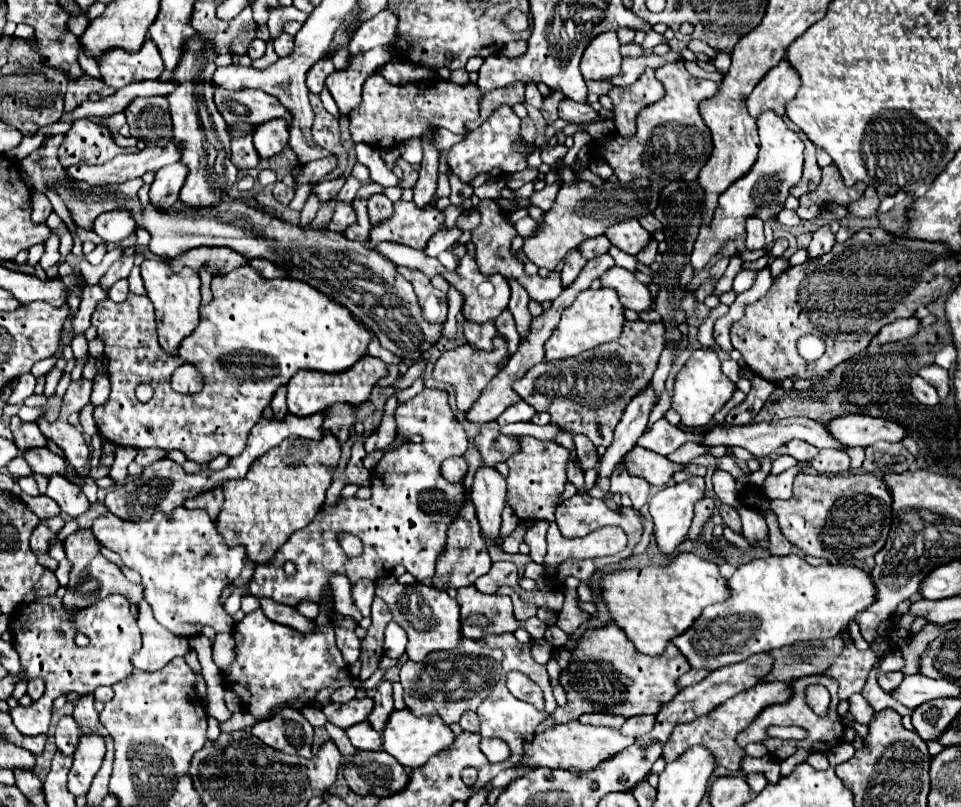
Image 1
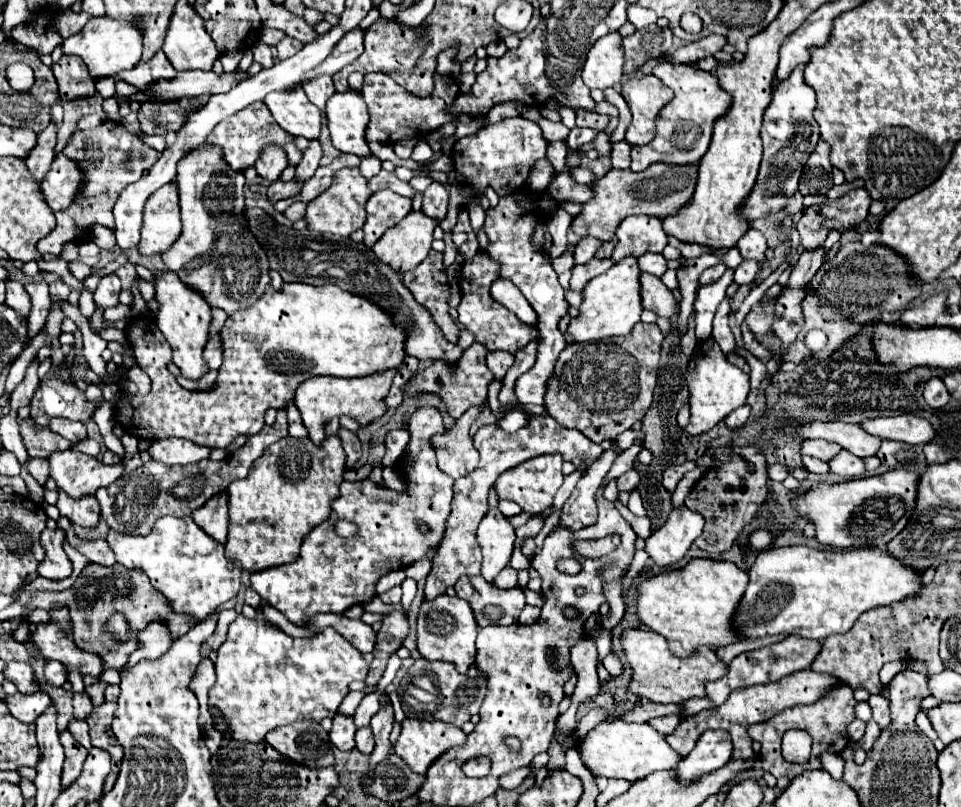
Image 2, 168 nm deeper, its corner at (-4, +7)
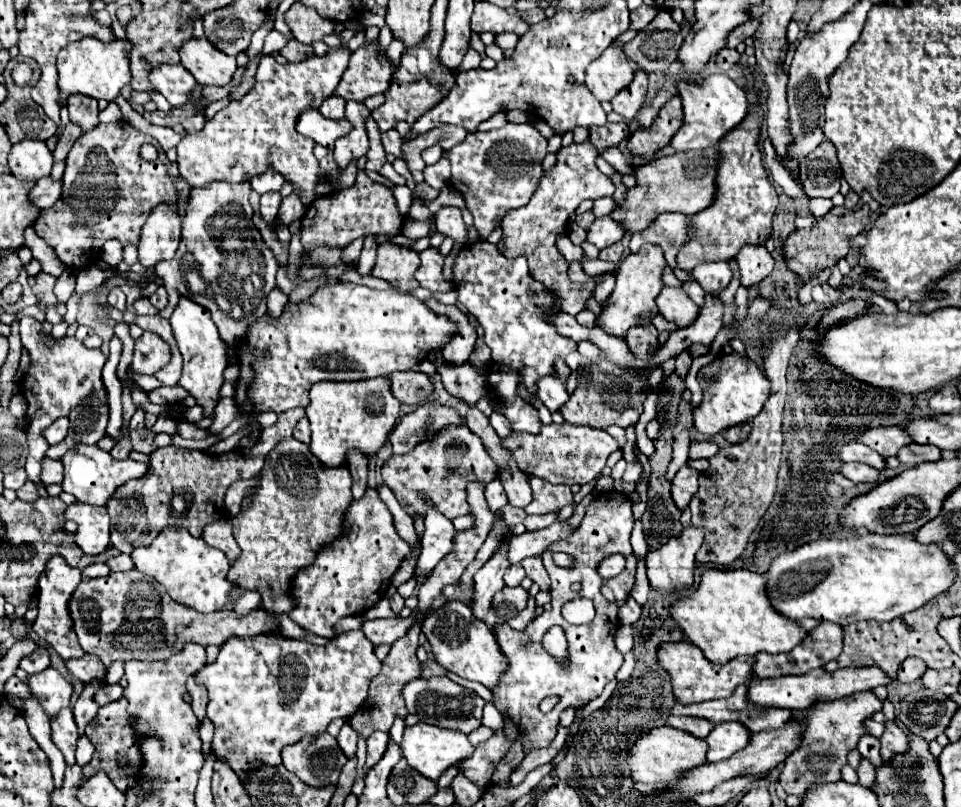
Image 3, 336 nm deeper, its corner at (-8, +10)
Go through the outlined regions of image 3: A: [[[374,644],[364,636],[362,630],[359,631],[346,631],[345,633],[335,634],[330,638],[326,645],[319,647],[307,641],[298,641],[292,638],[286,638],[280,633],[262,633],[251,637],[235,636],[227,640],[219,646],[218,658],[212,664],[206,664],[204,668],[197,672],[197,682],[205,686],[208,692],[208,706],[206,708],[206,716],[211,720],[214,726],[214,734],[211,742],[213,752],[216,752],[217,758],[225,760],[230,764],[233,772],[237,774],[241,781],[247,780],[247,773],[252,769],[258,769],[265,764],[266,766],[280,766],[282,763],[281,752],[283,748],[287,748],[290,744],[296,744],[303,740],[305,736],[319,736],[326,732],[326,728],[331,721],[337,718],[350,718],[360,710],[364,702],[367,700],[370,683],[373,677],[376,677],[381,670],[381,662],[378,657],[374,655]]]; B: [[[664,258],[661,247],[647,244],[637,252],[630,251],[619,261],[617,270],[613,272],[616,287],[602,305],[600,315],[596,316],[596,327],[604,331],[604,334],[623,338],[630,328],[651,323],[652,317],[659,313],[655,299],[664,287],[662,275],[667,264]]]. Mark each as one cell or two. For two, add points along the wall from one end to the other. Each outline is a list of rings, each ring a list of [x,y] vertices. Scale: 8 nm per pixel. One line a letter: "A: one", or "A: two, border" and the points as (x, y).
A: one
B: one

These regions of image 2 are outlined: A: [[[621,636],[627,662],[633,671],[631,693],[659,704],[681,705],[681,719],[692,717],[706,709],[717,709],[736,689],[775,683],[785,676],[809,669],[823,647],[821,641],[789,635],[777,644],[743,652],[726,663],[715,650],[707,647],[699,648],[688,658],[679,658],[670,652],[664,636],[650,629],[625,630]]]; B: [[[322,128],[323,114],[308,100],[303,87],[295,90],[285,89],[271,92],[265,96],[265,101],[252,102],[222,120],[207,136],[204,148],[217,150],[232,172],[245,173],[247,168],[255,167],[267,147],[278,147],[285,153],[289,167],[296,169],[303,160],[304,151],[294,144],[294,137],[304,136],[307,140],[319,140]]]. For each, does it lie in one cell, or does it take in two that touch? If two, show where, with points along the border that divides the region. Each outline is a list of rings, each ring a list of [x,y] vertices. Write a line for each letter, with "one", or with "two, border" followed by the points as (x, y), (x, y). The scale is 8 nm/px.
A: two, border (729, 663), (722, 677), (706, 684), (704, 697), (690, 698), (681, 705)
B: two, border (265, 101), (273, 119), (286, 132), (294, 136)

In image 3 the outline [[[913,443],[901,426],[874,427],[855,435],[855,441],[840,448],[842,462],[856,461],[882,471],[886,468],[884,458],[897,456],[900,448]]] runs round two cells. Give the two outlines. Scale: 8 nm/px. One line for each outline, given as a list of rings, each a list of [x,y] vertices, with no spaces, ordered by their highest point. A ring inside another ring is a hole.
[[[901,426],[874,427],[855,435],[855,441],[876,451],[882,458],[897,456],[900,448],[913,443]]]
[[[856,441],[847,442],[840,448],[839,459],[842,462],[856,461],[870,465],[872,468],[882,471],[886,468],[884,458],[863,443]]]

